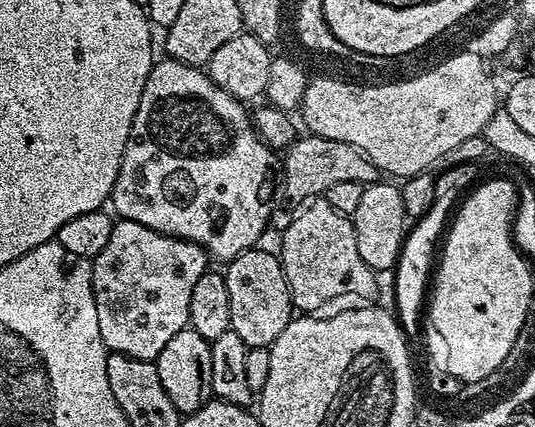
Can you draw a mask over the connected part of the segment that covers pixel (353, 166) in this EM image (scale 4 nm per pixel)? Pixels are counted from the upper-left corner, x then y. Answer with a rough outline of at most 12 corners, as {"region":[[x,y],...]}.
{"region":[[297,136],[282,153],[271,228],[334,183],[371,185],[376,164],[350,143]]}

